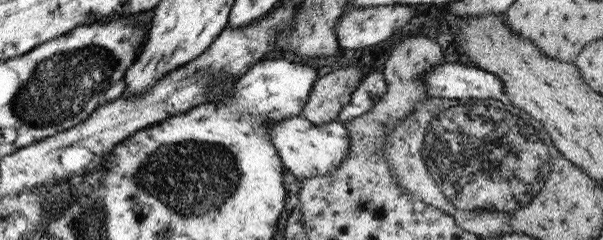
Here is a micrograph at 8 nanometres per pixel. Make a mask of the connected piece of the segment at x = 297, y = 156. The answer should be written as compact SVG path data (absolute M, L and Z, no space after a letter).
M290 116L264 127L282 165L299 180L330 174L348 153L348 132L337 120L314 125L302 116Z

